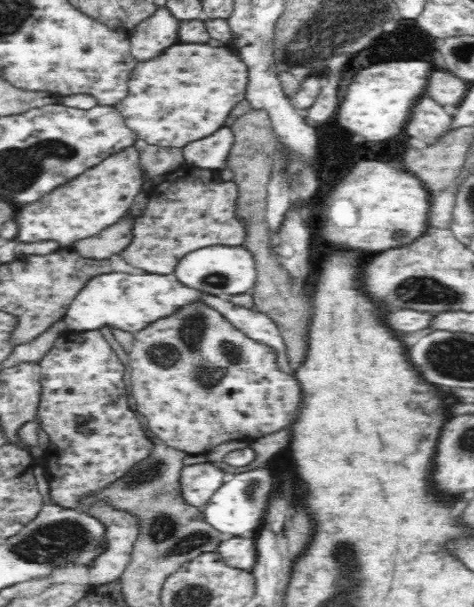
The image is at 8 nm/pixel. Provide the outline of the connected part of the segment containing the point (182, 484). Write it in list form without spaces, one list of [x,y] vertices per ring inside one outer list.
[[[214,464],[184,466],[179,470],[177,484],[184,505],[204,508],[223,483],[225,471]]]

